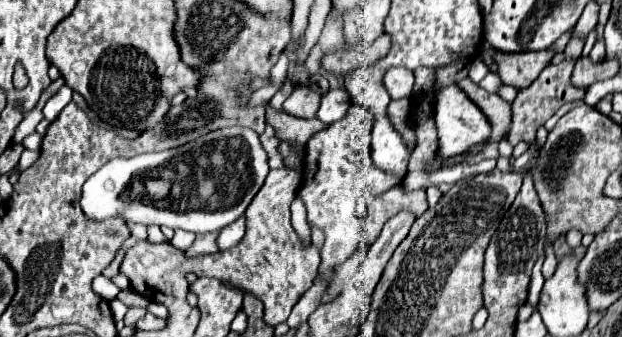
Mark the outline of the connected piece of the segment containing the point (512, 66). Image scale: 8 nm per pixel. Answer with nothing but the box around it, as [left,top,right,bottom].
[494,51,554,89]

